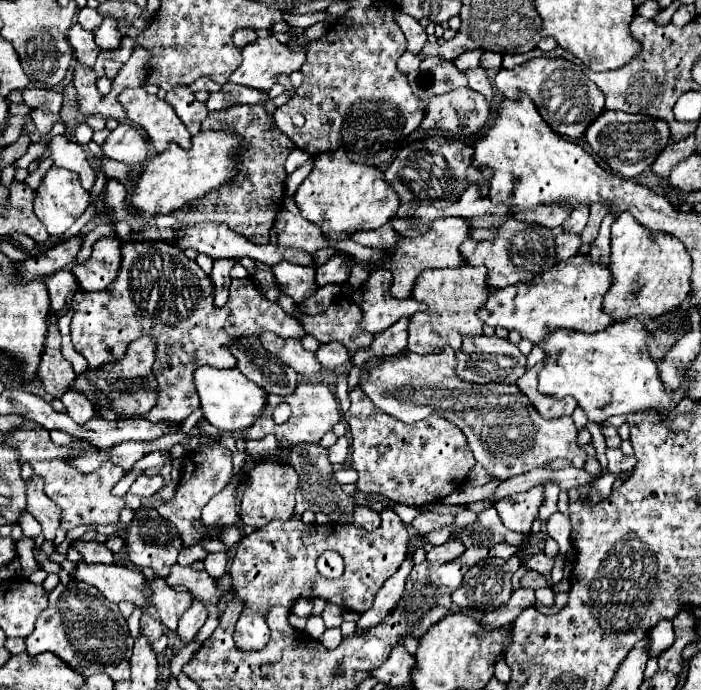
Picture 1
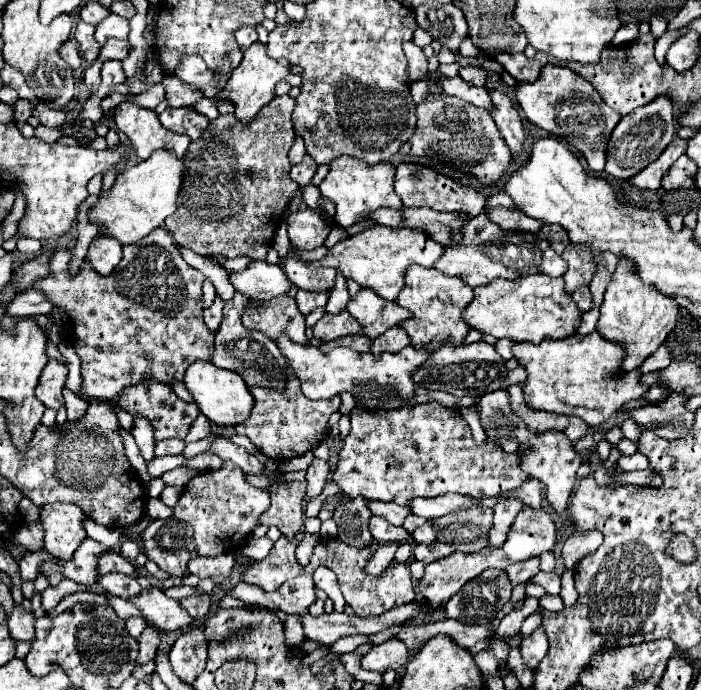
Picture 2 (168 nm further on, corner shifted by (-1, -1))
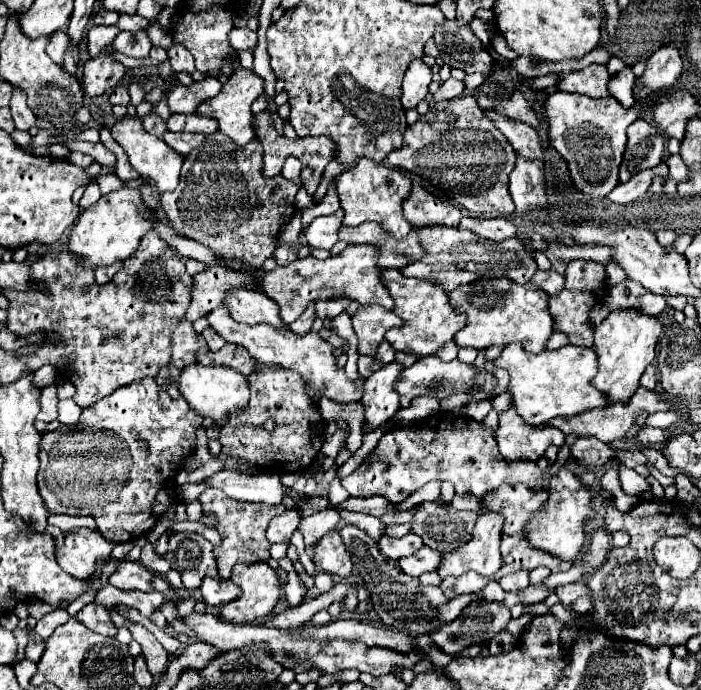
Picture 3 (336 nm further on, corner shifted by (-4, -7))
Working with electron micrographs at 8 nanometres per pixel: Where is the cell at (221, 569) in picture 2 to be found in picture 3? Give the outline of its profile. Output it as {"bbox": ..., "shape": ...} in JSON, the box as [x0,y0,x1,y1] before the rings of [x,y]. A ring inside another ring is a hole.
{"bbox":[200,578,240,606],"shape":[[[204,578],[200,586],[200,596],[208,606],[222,606],[240,596],[240,588],[232,580],[224,578]]]}

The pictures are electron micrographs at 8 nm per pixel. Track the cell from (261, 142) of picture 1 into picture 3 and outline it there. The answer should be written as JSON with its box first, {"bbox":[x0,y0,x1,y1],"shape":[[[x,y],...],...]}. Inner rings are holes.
{"bbox":[160,130,298,268],"shape":[[[216,130],[210,136],[206,136],[202,146],[198,146],[196,150],[192,150],[192,154],[188,154],[176,190],[164,192],[160,198],[160,206],[164,208],[166,218],[170,226],[176,230],[176,234],[208,246],[216,258],[222,258],[224,262],[232,262],[232,266],[236,266],[236,262],[242,260],[244,266],[262,268],[262,264],[268,258],[272,258],[278,246],[278,234],[282,226],[290,222],[292,216],[296,214],[296,206],[294,206],[296,192],[298,186],[286,180],[282,174],[278,174],[276,178],[264,178],[262,144],[258,138],[248,142],[248,146],[236,146],[232,138]]]}

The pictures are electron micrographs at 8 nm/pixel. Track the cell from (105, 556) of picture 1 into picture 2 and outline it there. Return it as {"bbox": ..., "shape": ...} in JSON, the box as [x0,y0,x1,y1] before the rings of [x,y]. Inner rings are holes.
{"bbox":[99,550,139,578],"shape":[[[113,550],[107,552],[105,556],[101,556],[101,560],[99,560],[99,574],[109,574],[109,572],[121,572],[121,574],[135,576],[135,578],[139,576],[137,566]]]}

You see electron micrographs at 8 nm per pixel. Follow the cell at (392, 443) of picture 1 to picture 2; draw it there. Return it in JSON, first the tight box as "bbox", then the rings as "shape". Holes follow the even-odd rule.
{"bbox":[333,402,529,504],"shape":[[[437,402],[419,404],[417,408],[389,410],[387,414],[383,414],[383,418],[375,418],[375,414],[355,408],[351,412],[351,432],[345,438],[345,446],[339,456],[341,460],[337,464],[337,470],[333,472],[333,482],[347,496],[363,496],[369,500],[383,500],[395,504],[409,504],[417,496],[435,498],[447,492],[473,498],[489,498],[505,490],[515,490],[525,480],[529,480],[529,474],[519,468],[521,458],[517,454],[503,452],[501,446],[497,446],[493,440],[475,444],[471,428],[459,414],[459,410],[455,412]]]}

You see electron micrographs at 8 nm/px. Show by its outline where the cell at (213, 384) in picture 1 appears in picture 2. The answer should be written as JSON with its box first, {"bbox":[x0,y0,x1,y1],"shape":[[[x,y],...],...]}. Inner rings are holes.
{"bbox":[183,362,253,426],"shape":[[[195,362],[187,368],[183,384],[193,396],[201,414],[205,414],[217,426],[237,426],[249,418],[249,412],[253,408],[253,396],[249,396],[249,388],[241,380],[241,376],[237,376],[237,372],[217,368],[211,362]]]}

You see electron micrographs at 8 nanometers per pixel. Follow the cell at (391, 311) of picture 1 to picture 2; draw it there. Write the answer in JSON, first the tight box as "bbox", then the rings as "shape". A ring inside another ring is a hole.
{"bbox":[347,288,411,340],"shape":[[[369,288],[359,290],[359,294],[349,300],[347,310],[361,324],[363,334],[371,340],[397,326],[399,322],[411,318],[411,312],[407,308],[401,308],[397,302],[381,300]]]}

